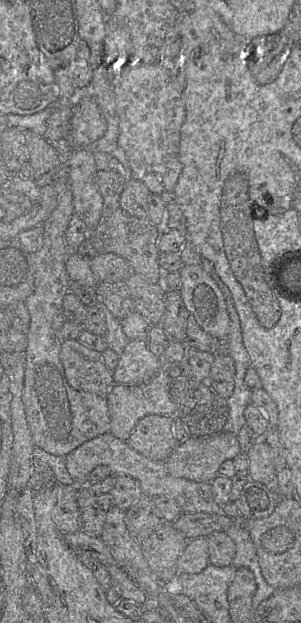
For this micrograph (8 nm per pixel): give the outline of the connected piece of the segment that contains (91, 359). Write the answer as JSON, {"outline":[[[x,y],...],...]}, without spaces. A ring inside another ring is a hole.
{"outline":[[[64,340],[60,350],[66,379],[78,391],[106,397],[115,384],[114,372],[105,365],[102,353],[78,340]]]}

